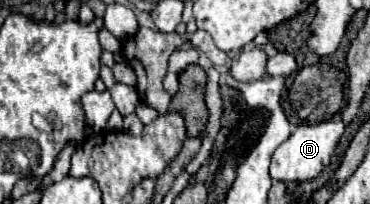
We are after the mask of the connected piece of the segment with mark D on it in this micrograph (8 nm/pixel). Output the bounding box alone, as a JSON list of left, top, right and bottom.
[270,120,344,182]

